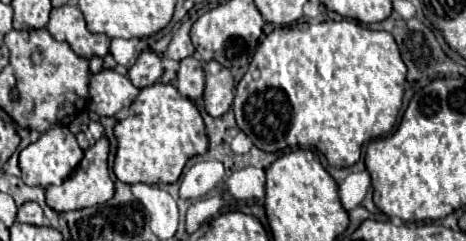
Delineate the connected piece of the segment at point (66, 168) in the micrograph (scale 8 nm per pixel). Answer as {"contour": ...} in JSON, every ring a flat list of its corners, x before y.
{"contour":[[56,125,42,133,42,137,36,143,30,143,26,149,20,151,20,169,22,169,22,181,26,185,36,185,36,187,50,187,50,185,60,185,82,161,84,151,80,149,76,135,66,127,66,125]]}

